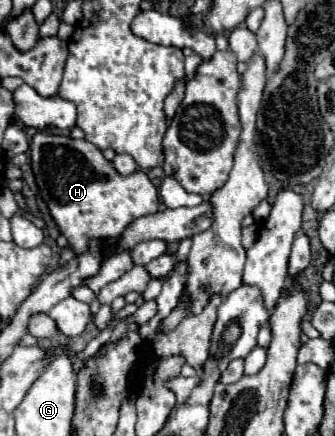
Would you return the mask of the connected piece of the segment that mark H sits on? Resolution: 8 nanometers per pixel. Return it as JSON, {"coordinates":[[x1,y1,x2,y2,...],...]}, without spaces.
{"coordinates":[[35,132,31,138,31,164,41,196,47,202,59,232,67,236,75,254,85,252,91,238,101,238,109,244,111,256,101,264,99,274,89,278,85,286,99,292,105,284,131,270,131,254,113,254,113,244,135,218,155,214,159,208,159,192,147,174,137,170,131,176,119,176,113,164,103,158,103,152,95,144,87,140,71,140,69,136,47,136,45,132]]}

